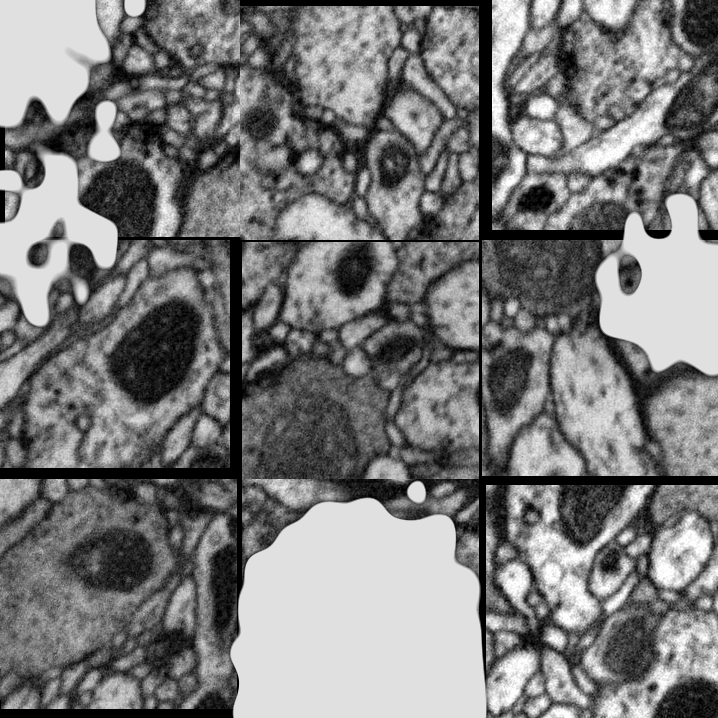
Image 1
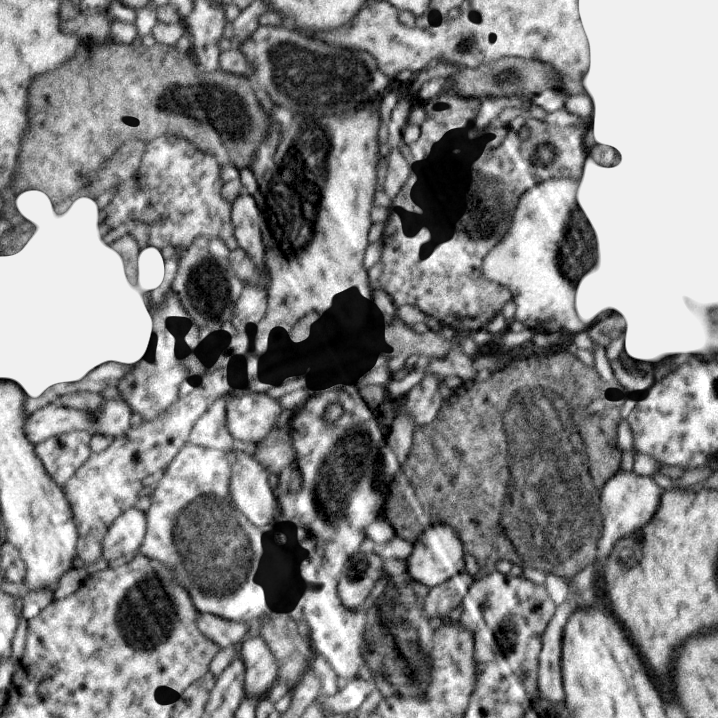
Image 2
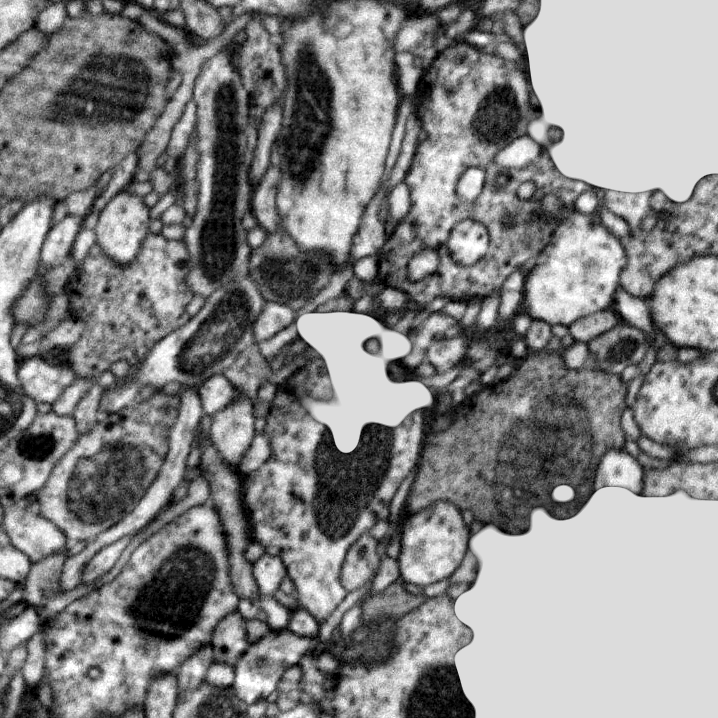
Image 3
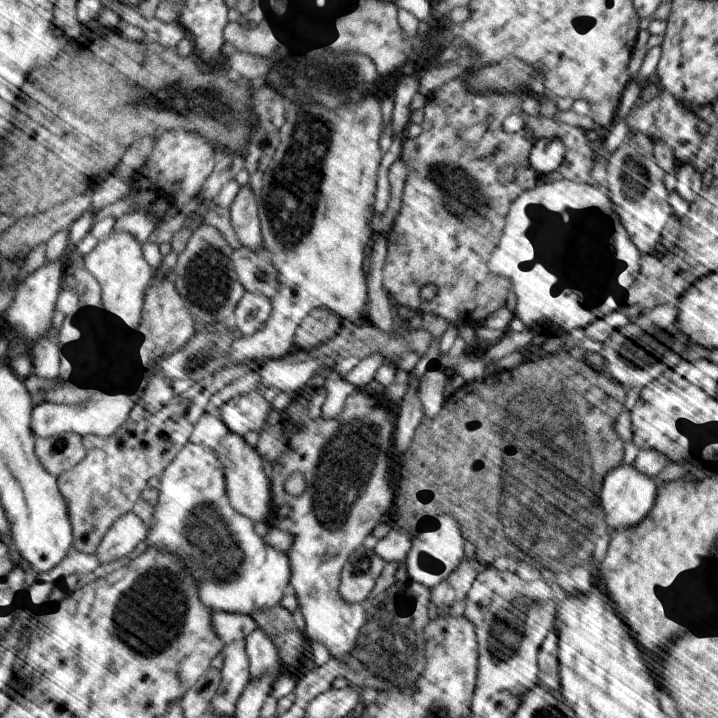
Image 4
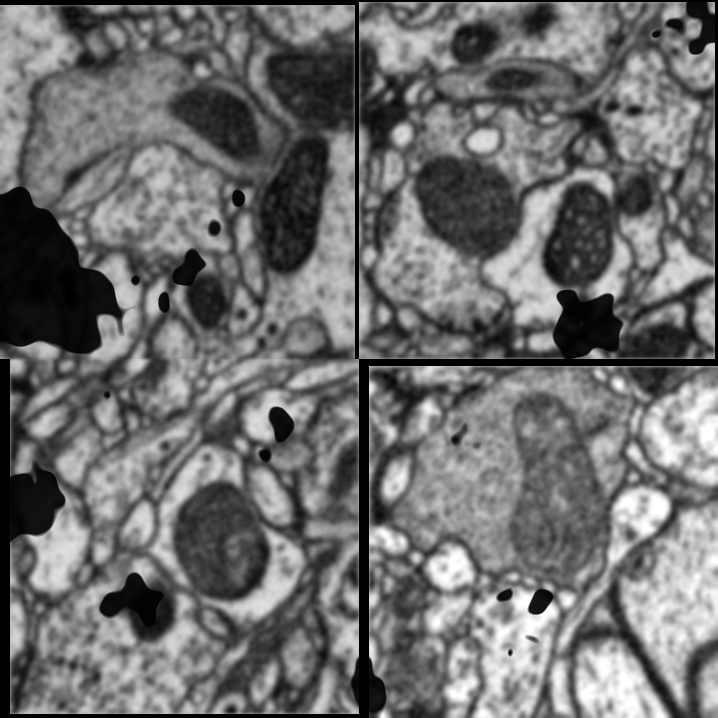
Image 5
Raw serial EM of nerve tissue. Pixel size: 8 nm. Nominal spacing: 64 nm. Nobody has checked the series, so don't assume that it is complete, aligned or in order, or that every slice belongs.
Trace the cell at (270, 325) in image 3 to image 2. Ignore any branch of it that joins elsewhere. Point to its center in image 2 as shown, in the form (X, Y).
(249, 311)

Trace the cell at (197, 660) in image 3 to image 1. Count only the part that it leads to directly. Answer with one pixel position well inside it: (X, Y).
(180, 441)

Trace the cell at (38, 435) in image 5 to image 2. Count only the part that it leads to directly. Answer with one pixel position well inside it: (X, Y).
(116, 419)

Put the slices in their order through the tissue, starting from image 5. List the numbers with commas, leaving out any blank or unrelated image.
5, 2, 4, 1, 3

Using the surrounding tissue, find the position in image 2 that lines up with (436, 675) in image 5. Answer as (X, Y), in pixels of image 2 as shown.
(427, 669)

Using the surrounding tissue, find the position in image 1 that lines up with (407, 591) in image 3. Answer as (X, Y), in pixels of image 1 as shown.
(653, 596)

